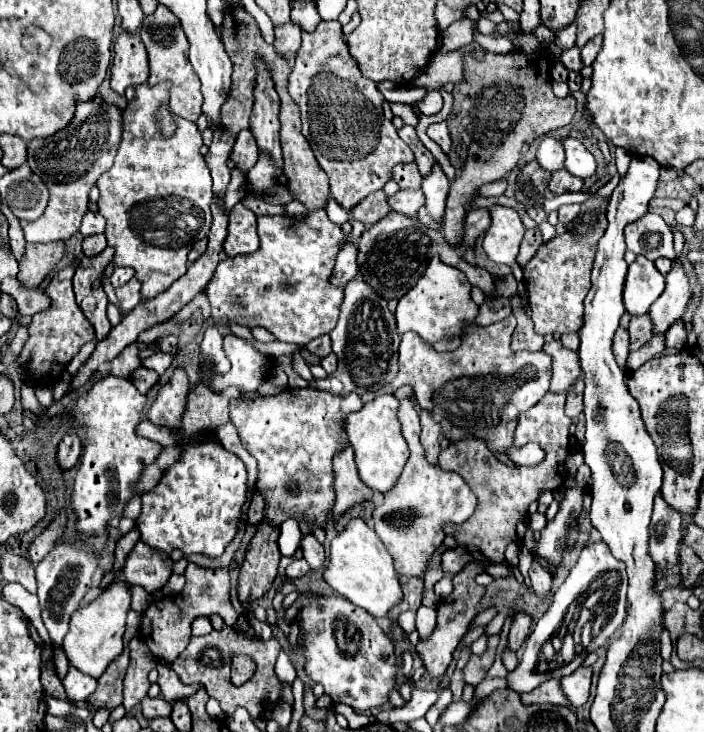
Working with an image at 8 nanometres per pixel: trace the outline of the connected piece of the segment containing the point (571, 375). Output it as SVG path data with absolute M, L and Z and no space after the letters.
M548 341L542 347L548 355L552 355L554 361L554 375L552 375L552 385L550 393L566 393L572 383L580 377L580 363L576 351L566 349L560 341Z

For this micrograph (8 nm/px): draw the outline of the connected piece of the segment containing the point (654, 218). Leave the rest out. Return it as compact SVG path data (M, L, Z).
M646 213L634 223L628 223L624 235L628 249L636 255L646 255L650 261L656 261L658 257L676 259L672 247L672 231L656 213Z

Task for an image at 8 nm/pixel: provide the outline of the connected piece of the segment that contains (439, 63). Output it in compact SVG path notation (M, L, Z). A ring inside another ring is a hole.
M477 42L453 51L452 53L442 54L435 53L430 64L425 71L420 73L411 82L415 87L425 87L427 90L438 90L444 84L451 82L457 84L463 80L463 55L464 53L472 53L478 59L484 57L487 51Z

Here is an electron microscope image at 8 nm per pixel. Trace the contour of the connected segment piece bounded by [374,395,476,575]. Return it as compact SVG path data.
M404 397L398 407L398 419L402 425L404 439L410 447L410 459L398 477L398 483L386 493L384 503L374 509L374 529L388 553L394 559L396 573L400 575L420 575L430 559L430 555L440 547L444 539L444 523L462 523L476 509L476 495L466 487L464 479L456 473L432 467L424 459L424 449L420 447L420 421L416 411L416 399Z

